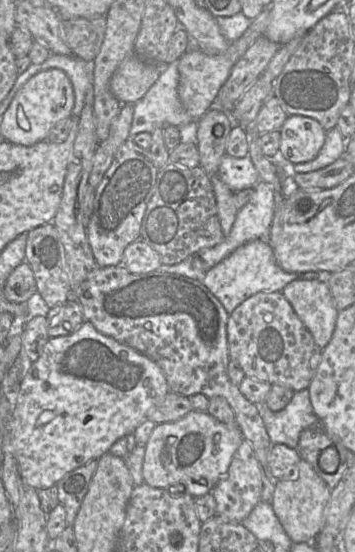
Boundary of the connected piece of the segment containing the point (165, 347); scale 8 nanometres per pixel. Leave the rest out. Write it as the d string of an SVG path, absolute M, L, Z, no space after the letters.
M123 264L108 267L96 267L86 278L86 280L80 285L78 291L72 293L72 297L76 298L81 304L83 309L83 315L86 321L90 321L94 327L104 335L110 336L118 342L125 344L139 353L147 356L154 361L162 370L168 386L171 392L190 397L196 394L204 394L208 398L219 396L226 399L231 408L234 411L236 417L236 423L242 431L244 439L247 440L255 453L255 456L260 464L262 470L262 482L263 478L272 478L268 465L269 453L274 444L272 444L267 430L265 428L263 419L261 418L257 406L249 401L239 390L239 387L234 385L228 376L228 364L229 364L229 344L227 339L227 324L229 320L229 314L222 305L222 303L212 294L212 292L199 280L191 279L186 276L181 276L172 273L166 273L162 271L152 271L145 274L132 274Z

